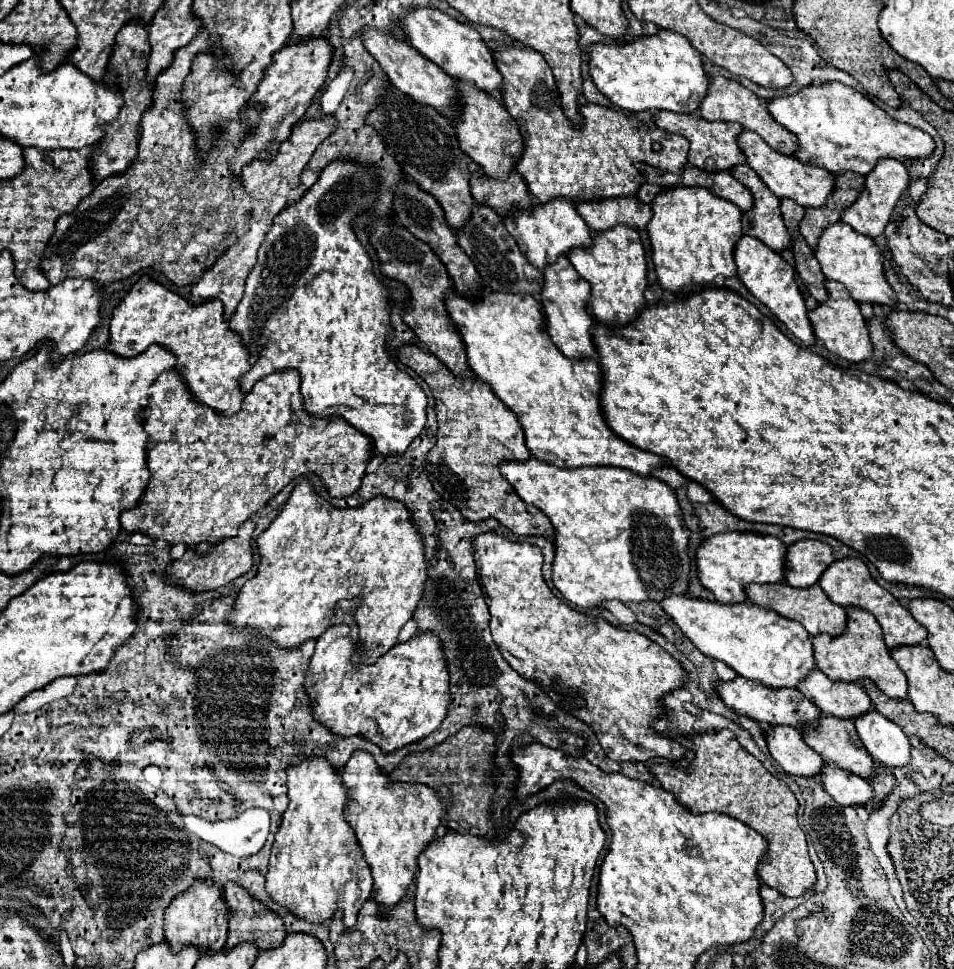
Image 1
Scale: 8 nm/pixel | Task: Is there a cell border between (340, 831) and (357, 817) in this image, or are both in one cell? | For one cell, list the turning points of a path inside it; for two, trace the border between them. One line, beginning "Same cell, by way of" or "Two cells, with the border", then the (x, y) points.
Two cells, with the border (342, 781), (346, 791), (344, 818), (352, 827), (366, 862)

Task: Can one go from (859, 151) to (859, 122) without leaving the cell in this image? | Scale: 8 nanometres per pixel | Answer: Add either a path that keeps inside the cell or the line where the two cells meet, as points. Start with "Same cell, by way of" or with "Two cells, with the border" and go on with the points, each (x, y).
Same cell, by way of (849, 135)

